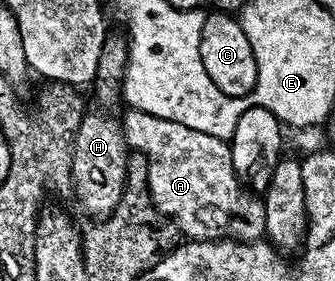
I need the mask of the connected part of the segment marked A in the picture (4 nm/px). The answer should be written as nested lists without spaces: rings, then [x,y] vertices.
[[[127,109],[125,113],[120,121],[127,147],[146,158],[150,201],[178,225],[187,239],[216,242],[226,235],[240,242],[256,242],[265,235],[263,199],[253,198],[240,181],[225,137],[217,138],[214,132],[196,132],[148,112]]]

